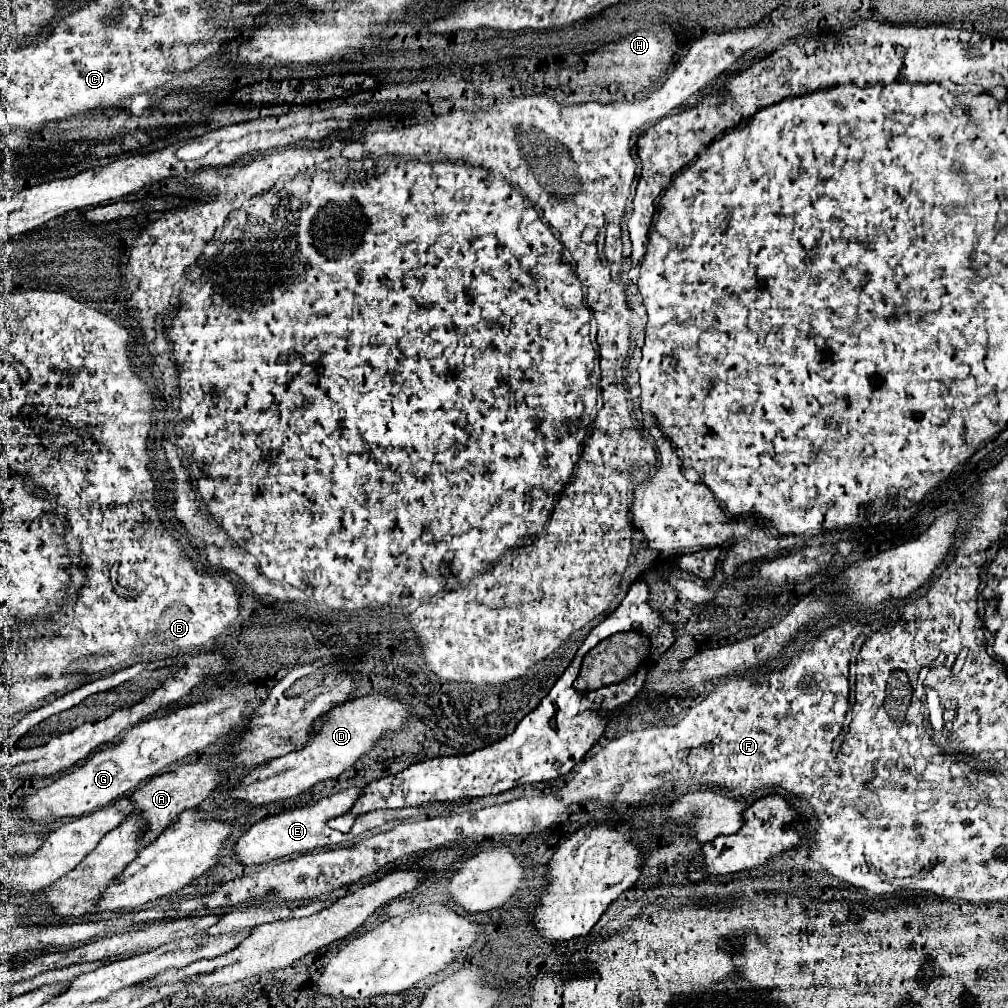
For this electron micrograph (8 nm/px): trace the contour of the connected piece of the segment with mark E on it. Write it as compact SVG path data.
M350 787L346 791L334 793L330 797L324 797L312 805L306 807L298 807L292 811L284 811L278 813L274 817L266 817L262 821L258 821L256 825L252 825L236 843L236 857L244 863L244 865L260 865L260 863L268 863L272 859L280 859L292 853L308 853L314 849L330 849L336 845L344 843L344 833L330 829L328 821L334 817L340 817L342 813L350 813L350 809L354 807L354 801L358 801L358 797L362 797L362 789L360 787Z

